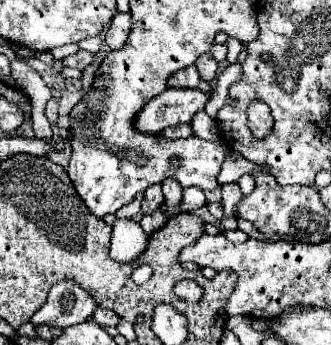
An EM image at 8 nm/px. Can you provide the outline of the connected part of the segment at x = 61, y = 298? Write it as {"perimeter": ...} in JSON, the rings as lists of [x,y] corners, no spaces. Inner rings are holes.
{"perimeter":[[[59,280],[51,286],[47,302],[33,314],[31,322],[49,324],[51,328],[67,328],[87,320],[95,312],[95,298],[75,280]]]}

